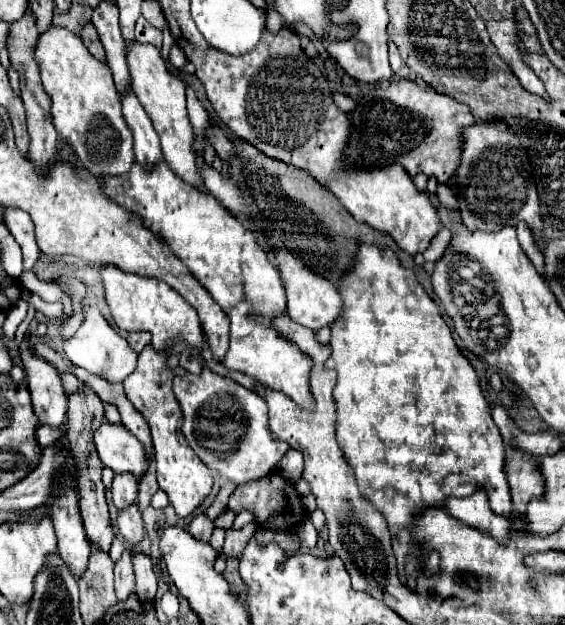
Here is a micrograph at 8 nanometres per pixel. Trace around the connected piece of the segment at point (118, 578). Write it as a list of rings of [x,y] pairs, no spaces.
[[[127,551],[115,563],[115,593],[117,593],[119,601],[125,601],[131,593],[135,593],[133,563],[131,563],[131,555]]]

